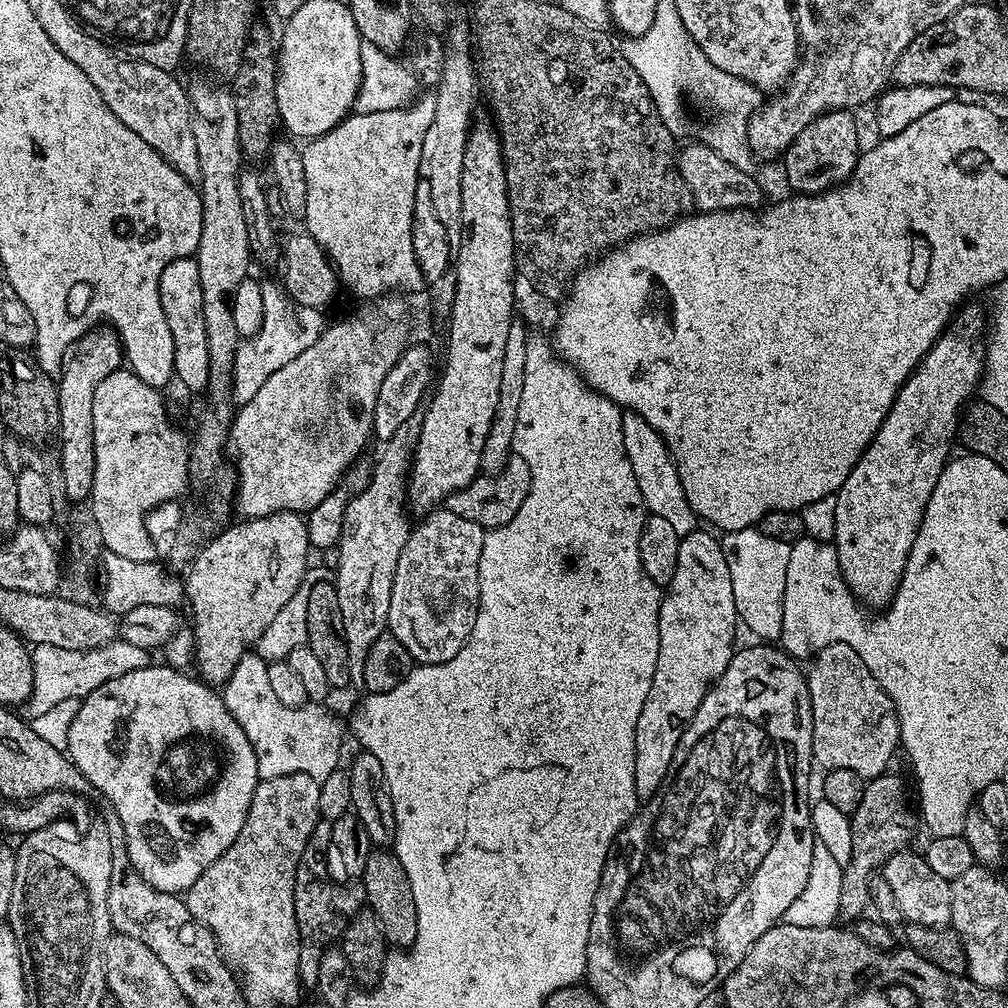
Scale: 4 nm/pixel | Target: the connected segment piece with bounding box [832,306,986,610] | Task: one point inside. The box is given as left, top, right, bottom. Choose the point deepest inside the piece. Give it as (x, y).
(879, 509)

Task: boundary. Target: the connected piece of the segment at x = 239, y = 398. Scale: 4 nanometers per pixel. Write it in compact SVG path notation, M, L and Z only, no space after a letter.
M266 282L261 283L260 297L262 298L262 322L255 334L241 339L234 354L232 400L237 405L254 398L262 382L266 382L266 378L270 378L274 370L282 370L286 362L294 362L294 358L298 358L298 354L302 354L306 346L314 346L314 342L323 334L326 327L325 313L321 309L300 308L297 311L283 287L271 288Z

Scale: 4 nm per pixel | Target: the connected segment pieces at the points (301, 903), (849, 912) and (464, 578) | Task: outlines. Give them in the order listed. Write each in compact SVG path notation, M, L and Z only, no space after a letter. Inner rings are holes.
M321 822L317 824L314 834L310 834L310 842L306 842L302 858L298 858L298 870L294 878L294 914L300 935L300 966L307 966L312 973L315 973L316 961L320 959L322 950L339 941L348 923L366 904L363 891L344 889L338 881L332 880L332 868L328 865L328 852L330 856L331 848L331 823ZM312 860L316 860L316 865L308 868Z
M894 772L873 777L864 787L857 810L850 814L852 832L852 854L843 867L840 914L850 920L861 917L871 903L869 882L889 855L905 849L918 828L915 811L907 808L904 798L904 784Z
M446 506L427 513L420 525L411 529L409 540L398 558L394 570L393 593L390 594L390 610L387 631L391 632L412 655L417 665L450 662L458 650L470 638L474 630L474 618L478 618L480 587L478 586L478 558L482 558L482 542L486 529L462 514L454 514Z

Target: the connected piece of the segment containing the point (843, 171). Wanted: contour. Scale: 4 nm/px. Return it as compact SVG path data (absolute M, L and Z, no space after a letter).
M848 110L822 112L813 124L806 126L806 130L802 130L802 134L798 134L798 138L794 138L794 142L784 149L784 176L793 193L815 196L853 179L862 147L860 132L852 116L855 115Z

